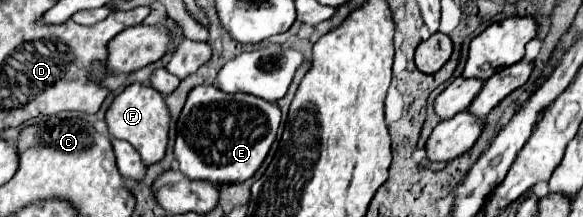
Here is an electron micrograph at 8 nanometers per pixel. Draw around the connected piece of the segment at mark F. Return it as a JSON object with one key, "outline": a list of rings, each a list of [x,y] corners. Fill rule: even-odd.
{"outline":[[[143,84],[127,86],[113,100],[111,108],[107,110],[105,122],[109,126],[109,136],[129,142],[141,154],[141,160],[145,162],[145,166],[151,166],[151,164],[157,164],[163,160],[167,142],[169,142],[171,116],[169,116],[163,96],[157,94],[157,90],[153,90],[151,86],[143,86]]]}

